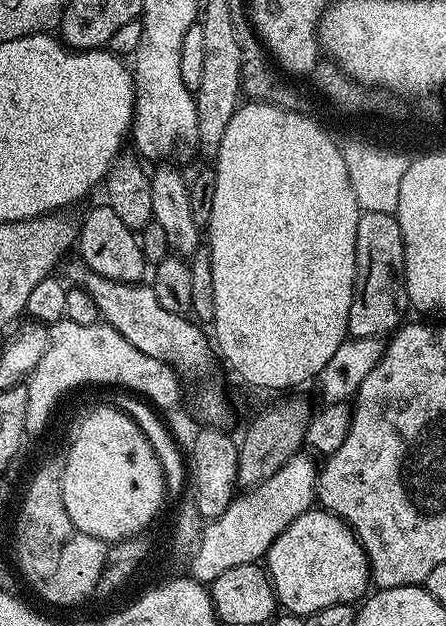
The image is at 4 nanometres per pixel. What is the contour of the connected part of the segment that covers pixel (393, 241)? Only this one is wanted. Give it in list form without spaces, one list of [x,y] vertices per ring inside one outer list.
[[[361,213],[356,237],[356,287],[350,304],[348,333],[353,338],[379,338],[391,335],[405,321],[404,309],[409,309],[408,289],[404,286],[404,237],[395,214]]]

